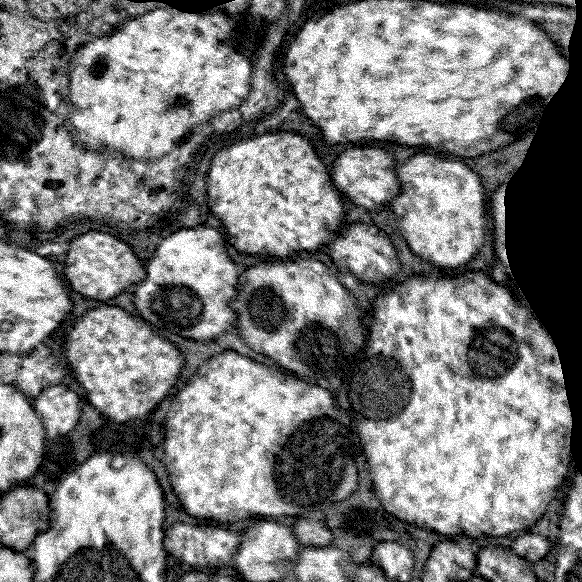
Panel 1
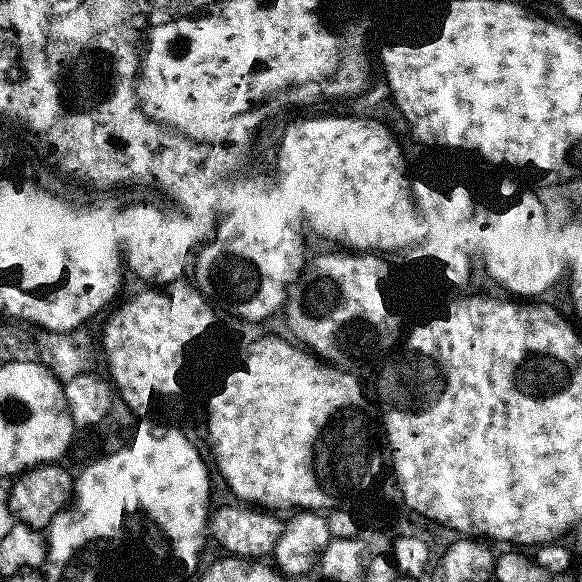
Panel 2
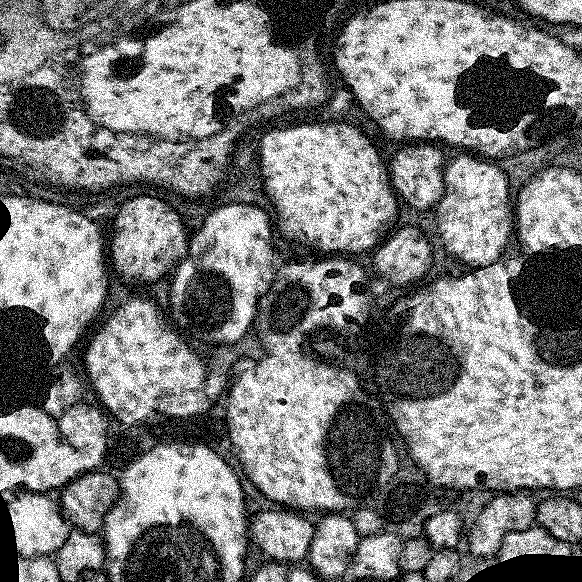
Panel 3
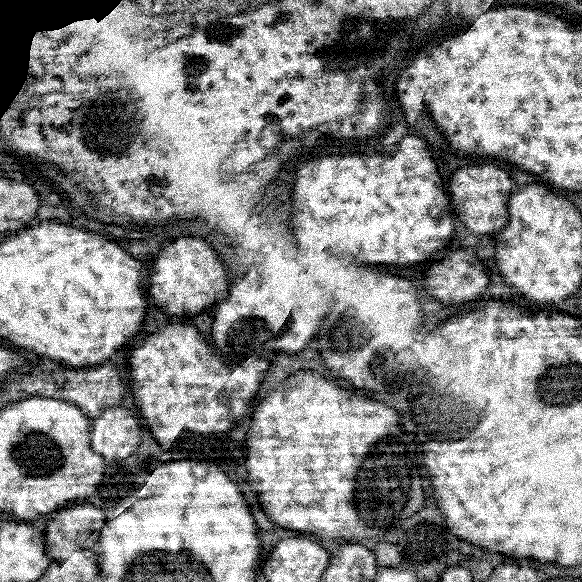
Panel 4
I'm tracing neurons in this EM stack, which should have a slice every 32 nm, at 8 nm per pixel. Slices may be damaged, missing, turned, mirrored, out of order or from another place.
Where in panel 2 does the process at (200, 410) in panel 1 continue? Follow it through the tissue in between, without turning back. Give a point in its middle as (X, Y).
(267, 409)

